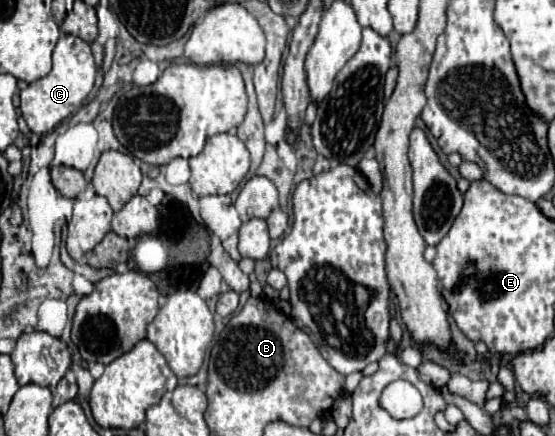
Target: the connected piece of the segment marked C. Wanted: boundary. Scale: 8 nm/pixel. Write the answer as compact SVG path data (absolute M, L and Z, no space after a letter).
M61 35L53 49L53 69L49 75L29 83L21 91L21 115L27 121L29 129L37 135L53 131L65 117L73 115L87 99L95 85L97 67L93 63L90 44L75 35Z

